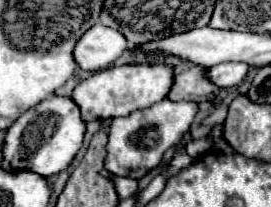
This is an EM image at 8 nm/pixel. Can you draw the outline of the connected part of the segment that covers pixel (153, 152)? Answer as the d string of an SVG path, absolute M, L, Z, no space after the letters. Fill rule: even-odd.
M159 101L147 109L139 109L127 117L117 117L111 121L109 127L109 141L107 141L107 157L105 169L119 177L141 179L151 169L155 169L163 155L181 141L181 135L189 131L193 119L197 115L197 103L191 101Z

